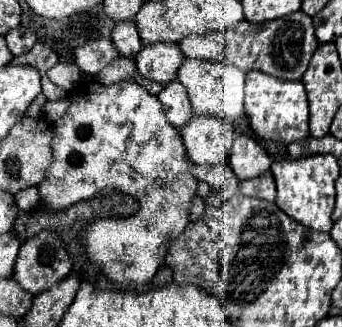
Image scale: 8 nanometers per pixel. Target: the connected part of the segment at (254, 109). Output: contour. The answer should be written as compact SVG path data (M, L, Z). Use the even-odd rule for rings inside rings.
M249 72L245 80L245 114L249 118L251 130L261 140L291 144L309 136L307 94L301 82L277 80L275 76L269 76L269 74Z

